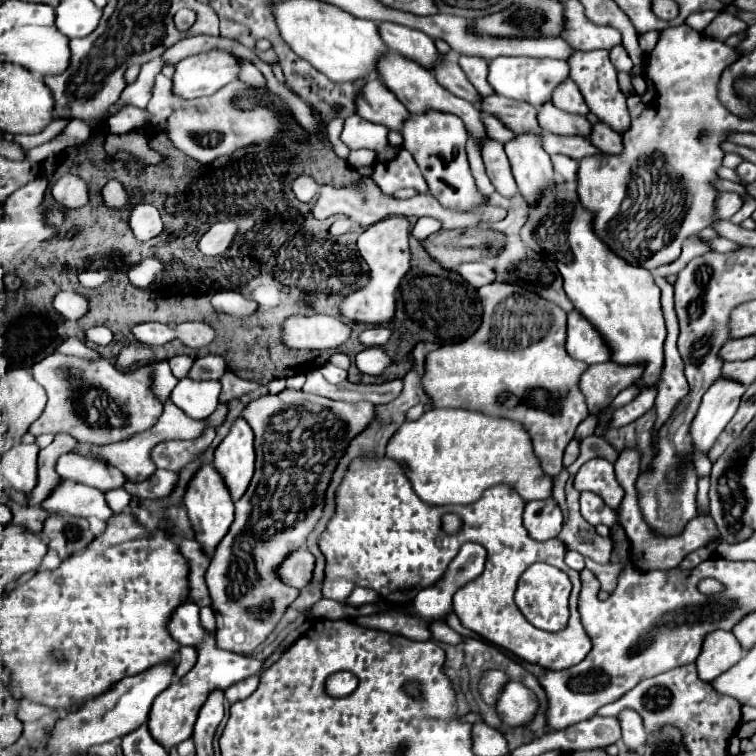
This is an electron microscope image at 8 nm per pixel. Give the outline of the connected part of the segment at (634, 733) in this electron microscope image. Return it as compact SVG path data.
M621 713L621 729L623 729L623 745L627 751L637 751L641 753L645 741L647 741L647 731L643 729L643 721L639 721L637 713Z

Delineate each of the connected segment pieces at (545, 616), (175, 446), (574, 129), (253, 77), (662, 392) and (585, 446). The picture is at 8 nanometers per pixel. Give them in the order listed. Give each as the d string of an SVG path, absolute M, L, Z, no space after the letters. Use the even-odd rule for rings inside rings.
M533 563L519 579L515 603L529 623L539 629L554 632L554 629L565 627L569 619L569 593L571 593L571 581L563 571L547 563Z
M207 427L201 433L201 437L197 437L197 439L159 443L151 453L153 461L161 469L169 469L169 471L179 473L193 457L197 457L201 451L205 451L205 447L209 447L213 437L215 437L215 431L211 427Z
M545 101L537 111L537 121L543 131L559 133L559 135L589 135L591 123L583 115L565 113L555 107L553 101Z
M239 59L239 63L241 63L239 75L237 75L239 81L243 81L243 83L247 83L247 85L253 85L253 87L261 87L261 85L267 83L265 77L261 75L261 71L259 71L251 61L247 61L247 59Z
M655 277L659 289L661 289L661 307L663 307L663 317L667 323L667 339L665 339L665 353L663 353L663 369L659 377L659 393L655 399L657 407L657 423L655 429L661 429L663 421L671 417L671 409L675 407L675 401L679 397L687 395L687 379L683 377L683 361L677 351L677 335L679 335L679 323L675 317L673 309L673 285L663 279Z
M591 435L591 437L587 437L587 439L581 439L581 455L579 455L579 459L577 459L571 467L567 467L567 471L569 471L571 475L575 475L575 473L579 471L579 467L581 467L585 461L593 459L593 457L605 457L607 461L615 463L617 457L619 457L619 453L617 453L615 447L613 447L609 441L605 441L603 437Z

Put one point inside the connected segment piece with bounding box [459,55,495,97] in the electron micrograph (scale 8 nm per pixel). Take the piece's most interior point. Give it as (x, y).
(476, 68)

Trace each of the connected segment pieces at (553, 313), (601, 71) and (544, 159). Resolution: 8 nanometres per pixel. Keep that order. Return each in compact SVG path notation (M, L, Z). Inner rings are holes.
M493 281L489 285L483 285L479 289L479 297L485 309L483 325L469 339L455 345L443 345L437 351L429 353L423 385L427 385L427 393L431 393L435 407L475 409L487 415L499 415L523 423L533 437L533 447L537 457L541 459L543 471L547 475L559 475L563 469L563 451L573 439L577 425L589 415L583 393L579 391L579 377L585 373L587 365L569 357L565 349L567 313L559 305L539 297L537 293L505 281ZM503 393L515 395L521 403L511 409L503 407Z
M599 49L599 51L575 51L569 59L569 69L571 69L569 75L579 85L589 111L593 111L603 123L611 125L617 133L625 133L625 129L629 125L627 105L625 105L627 97L619 89L617 69L609 61L609 51L603 51L603 49Z
M519 133L505 143L505 151L521 195L533 205L539 199L539 189L545 189L555 181L551 159L543 149L543 135Z

